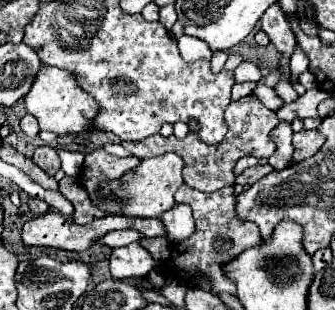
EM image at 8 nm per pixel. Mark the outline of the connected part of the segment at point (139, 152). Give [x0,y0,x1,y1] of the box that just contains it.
[121,94,279,192]

